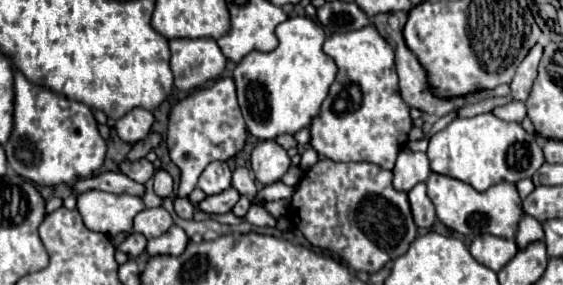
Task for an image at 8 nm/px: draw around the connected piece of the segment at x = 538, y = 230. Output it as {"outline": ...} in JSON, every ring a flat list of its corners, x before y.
{"outline":[[525,215,523,221,519,223,519,231,517,231,517,237,515,237,517,245,527,247,529,243,539,241,539,239,543,239,543,227,539,225,539,221,535,217]]}

